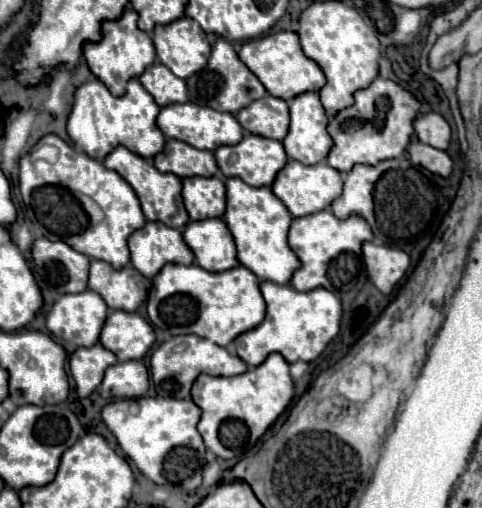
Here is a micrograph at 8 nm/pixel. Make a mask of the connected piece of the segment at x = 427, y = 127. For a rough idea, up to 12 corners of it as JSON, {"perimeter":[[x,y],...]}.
{"perimeter":[[434,111],[414,119],[422,143],[446,149],[452,133],[446,119]]}

